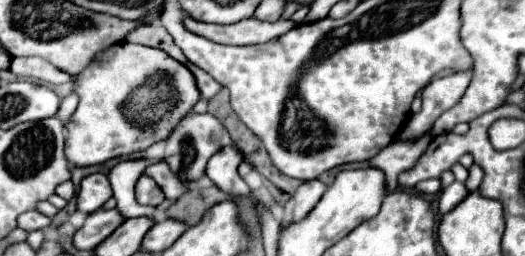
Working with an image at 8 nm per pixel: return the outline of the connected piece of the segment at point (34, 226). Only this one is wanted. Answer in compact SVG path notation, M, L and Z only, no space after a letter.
M28 210L24 214L18 216L18 226L32 232L32 230L40 230L40 228L46 228L52 220L44 214L40 214L38 210Z

